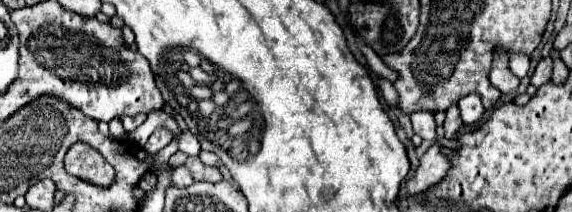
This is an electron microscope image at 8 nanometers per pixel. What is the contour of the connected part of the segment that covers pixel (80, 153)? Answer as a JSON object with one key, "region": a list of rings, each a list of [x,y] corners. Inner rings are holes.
{"region":[[[76,142],[64,156],[64,168],[68,174],[90,182],[94,186],[108,188],[114,184],[114,168],[106,162],[106,158],[84,142]]]}

